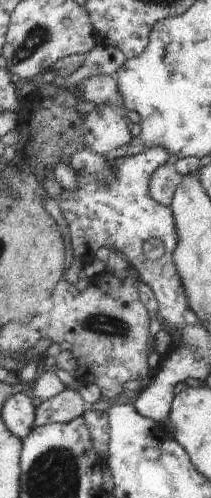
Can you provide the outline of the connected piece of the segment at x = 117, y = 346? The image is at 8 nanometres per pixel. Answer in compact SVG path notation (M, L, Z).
M134 267L129 269L124 279L105 270L91 279L89 286L81 291L63 278L53 290L51 310L43 316L41 337L51 340L52 343L67 341L72 344L70 351L77 359L74 379L81 385L96 385L101 395L109 399L117 398L127 386L140 384L152 369L148 357L155 350L155 345L154 338L149 335L150 314L139 297L140 283L139 272Z

